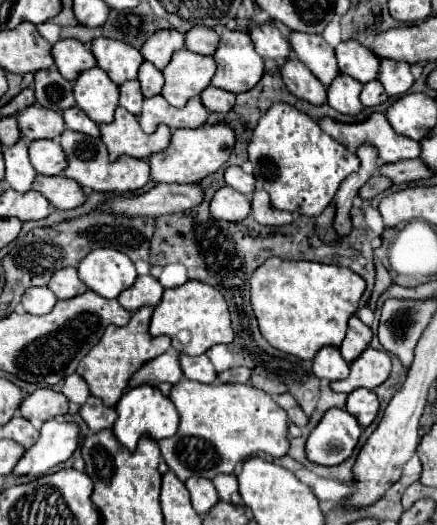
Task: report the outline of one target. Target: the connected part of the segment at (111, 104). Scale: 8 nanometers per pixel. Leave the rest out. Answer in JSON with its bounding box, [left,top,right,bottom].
[73,67,119,125]

